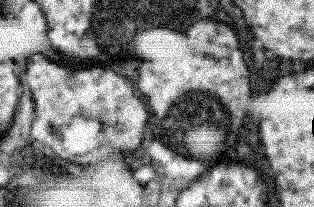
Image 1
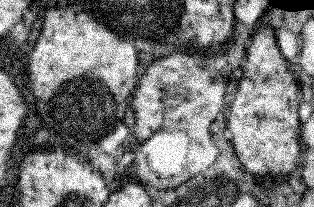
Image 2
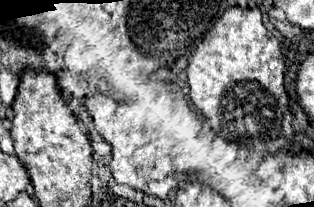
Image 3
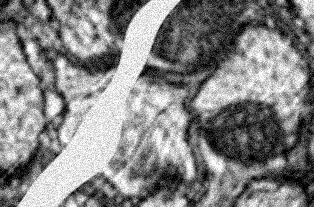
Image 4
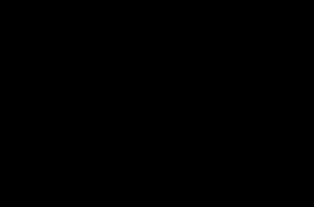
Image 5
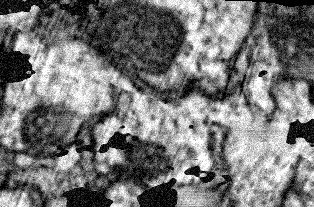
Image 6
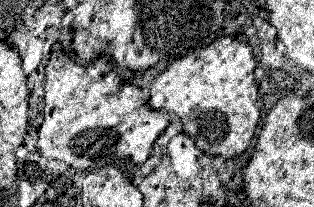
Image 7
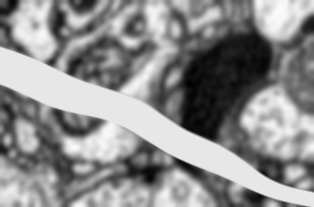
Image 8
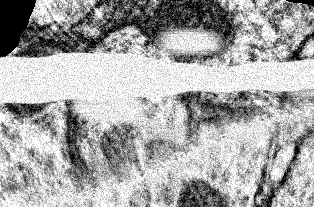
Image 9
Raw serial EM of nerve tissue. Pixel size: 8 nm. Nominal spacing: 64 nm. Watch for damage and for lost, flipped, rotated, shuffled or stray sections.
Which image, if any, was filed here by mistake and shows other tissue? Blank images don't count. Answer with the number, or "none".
8

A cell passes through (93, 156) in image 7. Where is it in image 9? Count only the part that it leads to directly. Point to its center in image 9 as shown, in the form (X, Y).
(211, 182)

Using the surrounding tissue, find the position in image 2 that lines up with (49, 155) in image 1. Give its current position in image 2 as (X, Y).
(196, 178)

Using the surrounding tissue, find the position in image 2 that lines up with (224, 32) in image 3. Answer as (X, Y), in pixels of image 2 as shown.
(86, 30)

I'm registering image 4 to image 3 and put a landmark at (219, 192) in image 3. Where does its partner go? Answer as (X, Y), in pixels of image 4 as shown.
(189, 198)

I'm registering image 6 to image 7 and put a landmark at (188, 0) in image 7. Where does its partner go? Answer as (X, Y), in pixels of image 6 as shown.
(124, 12)

